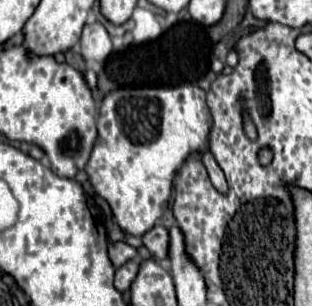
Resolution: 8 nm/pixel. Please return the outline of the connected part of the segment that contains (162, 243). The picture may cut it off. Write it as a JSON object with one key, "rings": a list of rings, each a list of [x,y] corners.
{"rings":[[[155,224],[149,232],[145,232],[145,236],[141,238],[145,248],[157,258],[157,260],[163,260],[169,256],[169,232],[165,226],[161,224]]]}

